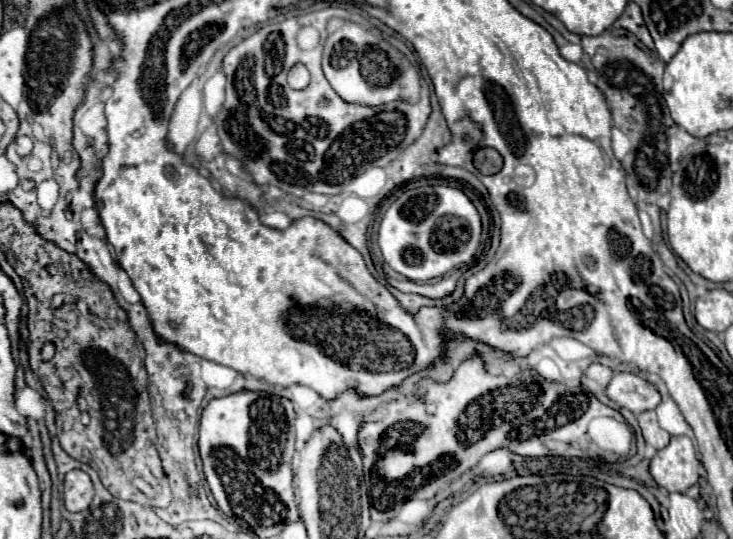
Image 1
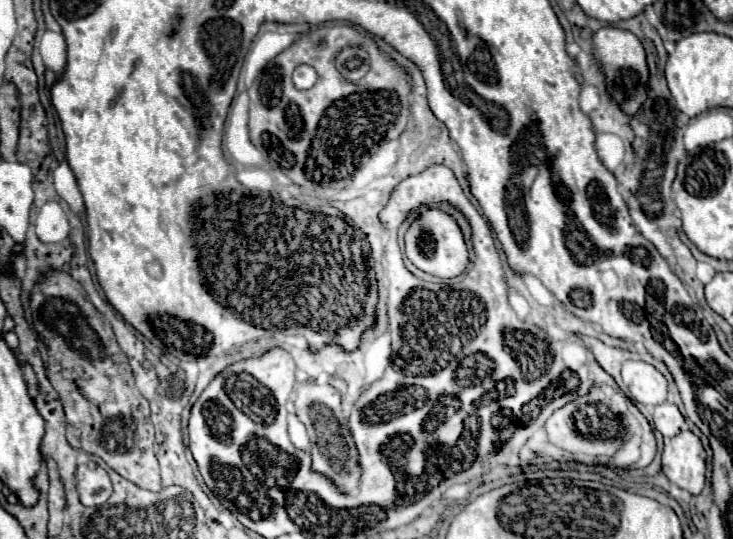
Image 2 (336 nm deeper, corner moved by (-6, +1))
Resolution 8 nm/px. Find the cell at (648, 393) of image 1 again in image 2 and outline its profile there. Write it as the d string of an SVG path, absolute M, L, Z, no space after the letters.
M629 360L623 364L623 382L629 388L631 400L657 406L667 398L667 382L663 374L659 374L651 364L641 360Z

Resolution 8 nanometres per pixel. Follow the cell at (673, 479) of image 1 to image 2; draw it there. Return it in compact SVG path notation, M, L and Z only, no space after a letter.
M685 430L665 440L663 474L679 488L699 494L705 484L705 450L701 440Z

